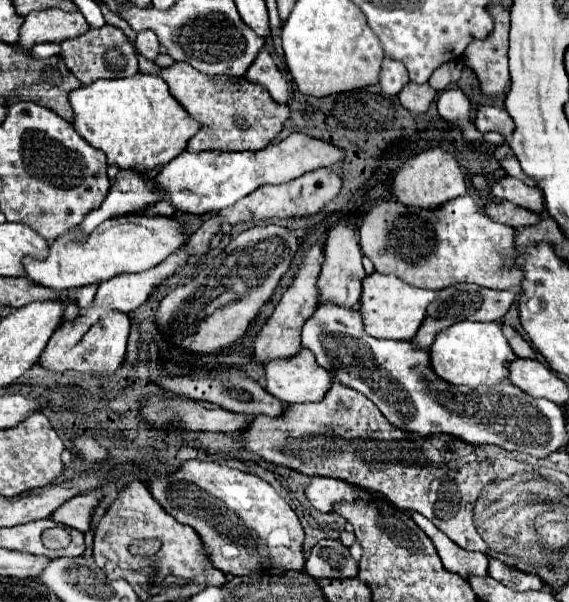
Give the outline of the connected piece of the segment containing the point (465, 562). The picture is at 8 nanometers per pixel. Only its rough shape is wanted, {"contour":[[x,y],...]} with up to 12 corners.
{"contour":[[420,512],[410,516],[432,540],[446,570],[488,574],[486,554],[462,550]]}

